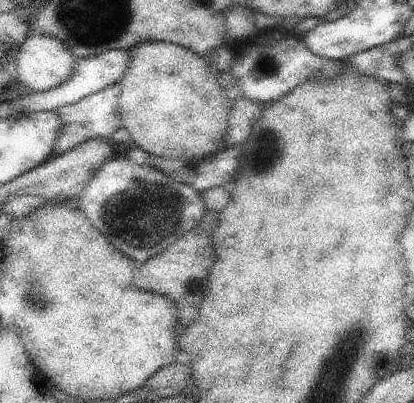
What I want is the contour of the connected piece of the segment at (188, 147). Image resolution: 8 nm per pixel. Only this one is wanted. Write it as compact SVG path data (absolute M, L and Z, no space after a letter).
M148 41L130 50L130 66L119 82L120 114L123 127L130 133L135 146L160 158L206 160L226 149L226 132L230 128L230 100L220 84L220 74L206 57L174 43Z

